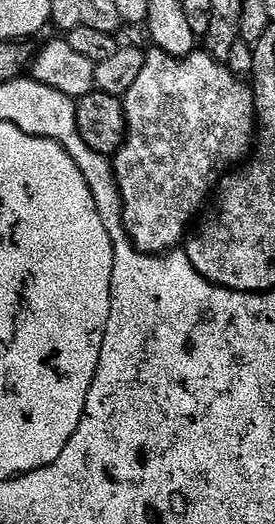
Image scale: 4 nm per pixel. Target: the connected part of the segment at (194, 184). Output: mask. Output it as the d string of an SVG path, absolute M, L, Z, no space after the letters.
M151 50L151 52L146 53L141 66L141 74L137 74L137 80L133 82L133 86L129 86L126 96L122 97L123 113L127 119L127 137L125 137L119 151L113 157L113 179L119 188L119 196L123 200L123 211L121 213L123 221L121 221L121 224L139 252L162 254L178 249L188 235L189 230L187 230L187 227L190 229L196 217L204 211L205 205L208 203L216 185L236 165L248 159L253 148L253 141L257 136L255 94L248 85L246 88L242 82L244 81L238 75L232 73L224 61L216 60L206 50L196 50L190 52L187 56L181 57L170 56L158 50Z

